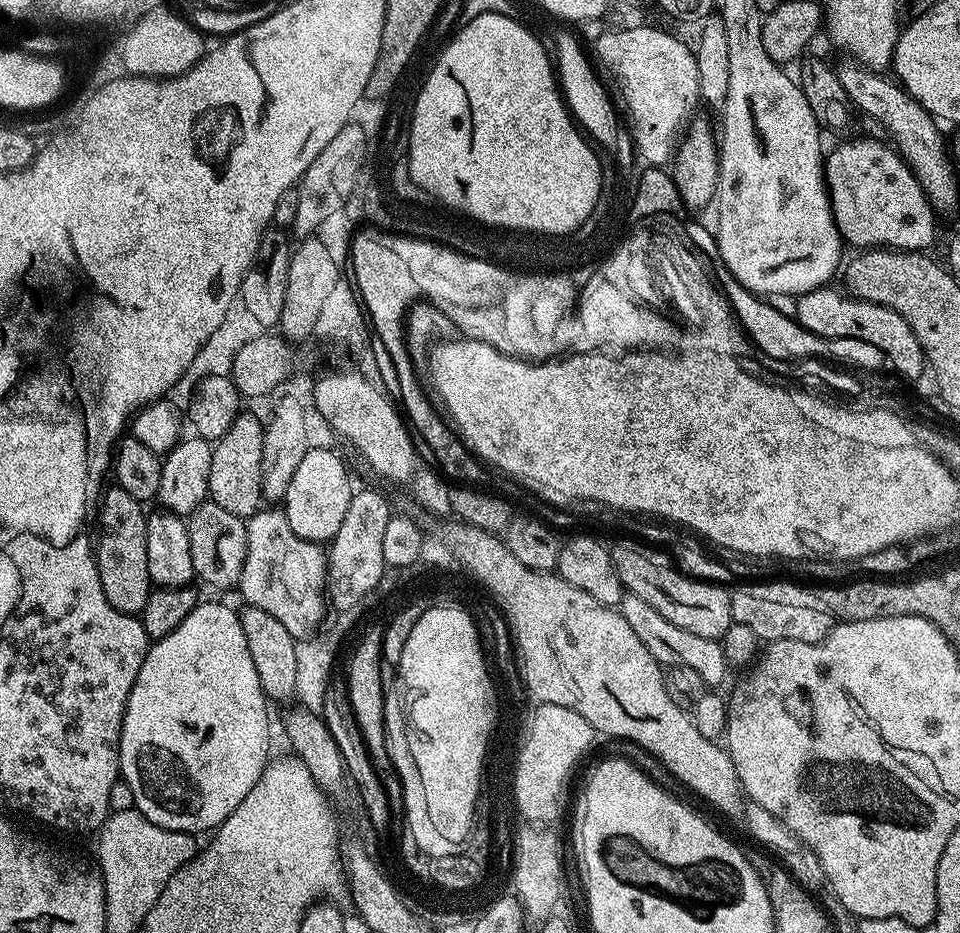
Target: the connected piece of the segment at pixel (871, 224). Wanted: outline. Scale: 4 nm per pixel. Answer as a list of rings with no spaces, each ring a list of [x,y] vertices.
[[[848,140],[833,156],[831,153],[827,157],[824,183],[832,202],[832,213],[841,241],[845,245],[853,244],[856,250],[868,250],[873,246],[887,246],[889,249],[905,252],[928,250],[936,240],[937,213],[904,157],[895,147],[889,147],[880,140]]]

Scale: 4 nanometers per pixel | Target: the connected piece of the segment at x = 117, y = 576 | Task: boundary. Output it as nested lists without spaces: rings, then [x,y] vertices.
[[[119,490],[108,492],[100,504],[100,537],[94,540],[94,555],[98,574],[102,578],[102,590],[106,590],[106,600],[114,606],[114,610],[122,610],[126,614],[135,616],[143,612],[146,598],[154,585],[150,578],[150,566],[146,566],[146,526],[148,516],[144,512],[145,505],[141,501],[130,498],[130,494]]]

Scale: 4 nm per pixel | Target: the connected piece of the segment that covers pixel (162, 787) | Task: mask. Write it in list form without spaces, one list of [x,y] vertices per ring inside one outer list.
[[[197,603],[193,612],[186,614],[186,618],[182,618],[177,628],[170,630],[166,638],[155,641],[144,652],[142,670],[138,670],[138,678],[130,690],[130,698],[124,711],[124,725],[120,731],[120,775],[130,786],[130,790],[134,790],[136,811],[150,818],[150,822],[158,826],[179,832],[208,834],[219,828],[222,821],[230,818],[234,810],[238,810],[238,802],[242,802],[242,798],[246,798],[246,794],[254,790],[254,782],[258,782],[262,770],[269,762],[268,707],[270,704],[259,684],[258,671],[254,668],[253,659],[250,658],[246,635],[243,634],[243,626],[237,609],[227,608],[224,604]]]

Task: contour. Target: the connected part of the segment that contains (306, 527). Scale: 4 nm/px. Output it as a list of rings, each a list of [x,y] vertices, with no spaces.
[[[309,447],[282,499],[282,510],[290,522],[290,530],[294,530],[298,538],[331,542],[338,534],[342,520],[346,518],[353,491],[354,485],[348,477],[348,468],[340,461],[339,454],[328,448]]]

